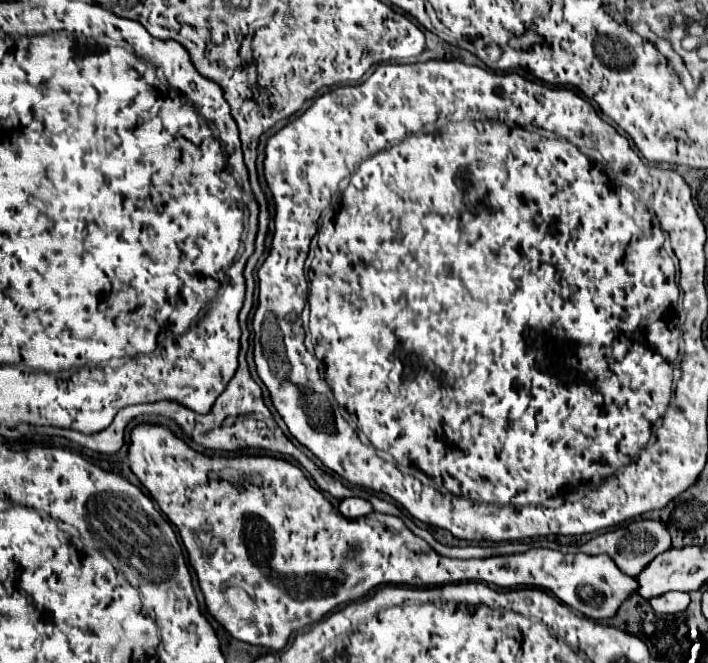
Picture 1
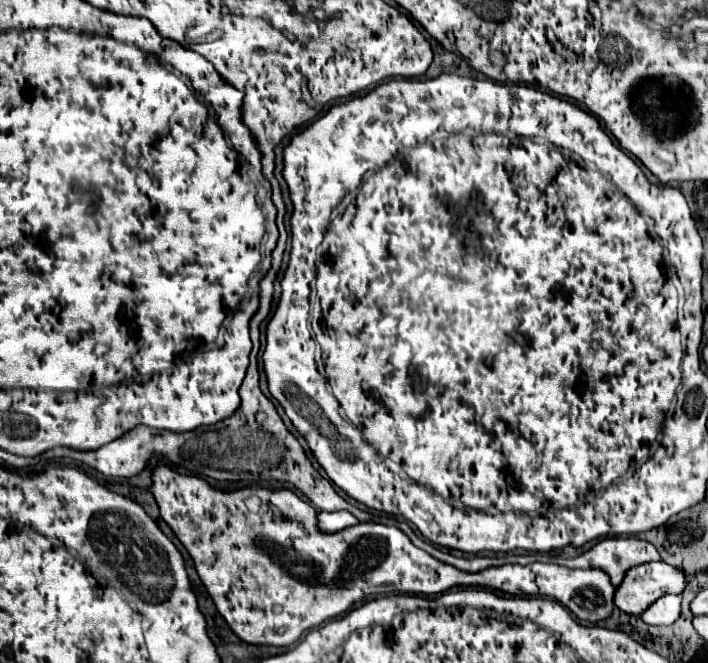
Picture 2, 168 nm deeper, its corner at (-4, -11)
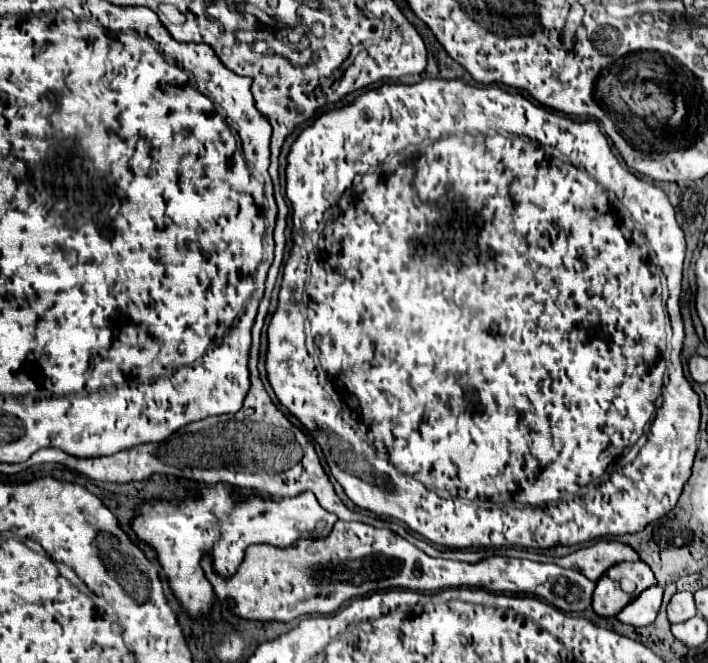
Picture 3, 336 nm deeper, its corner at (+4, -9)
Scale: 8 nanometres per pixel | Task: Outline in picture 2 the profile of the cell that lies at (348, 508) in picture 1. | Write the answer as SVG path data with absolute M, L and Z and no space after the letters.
M319 511L317 513L317 519L319 519L319 527L323 531L341 531L345 527L353 527L359 523L357 517L353 517L349 511L335 511L335 513L325 513L325 511Z

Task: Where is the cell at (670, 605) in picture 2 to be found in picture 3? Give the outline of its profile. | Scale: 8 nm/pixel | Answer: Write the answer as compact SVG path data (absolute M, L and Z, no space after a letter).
M653 585L645 589L635 601L631 601L625 609L617 613L617 619L625 625L635 625L643 627L655 621L659 607L661 607L661 597L663 597L663 587Z

